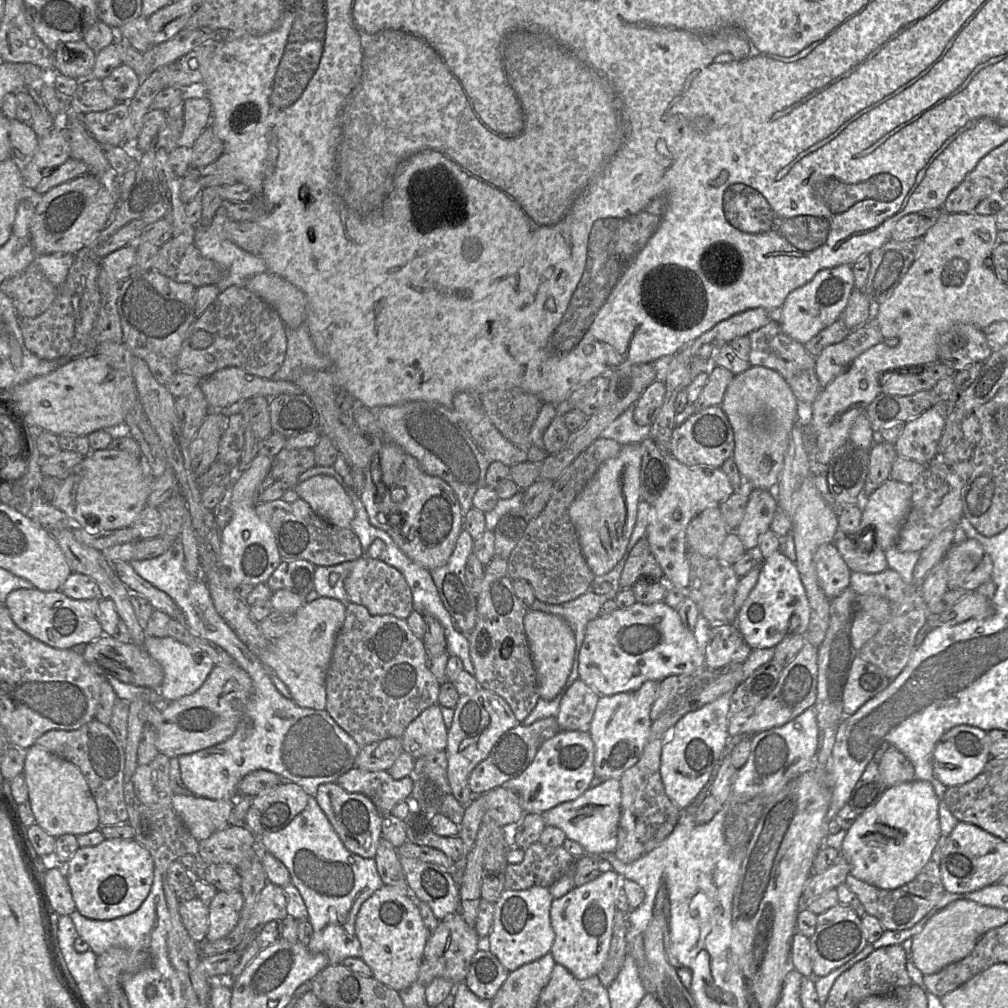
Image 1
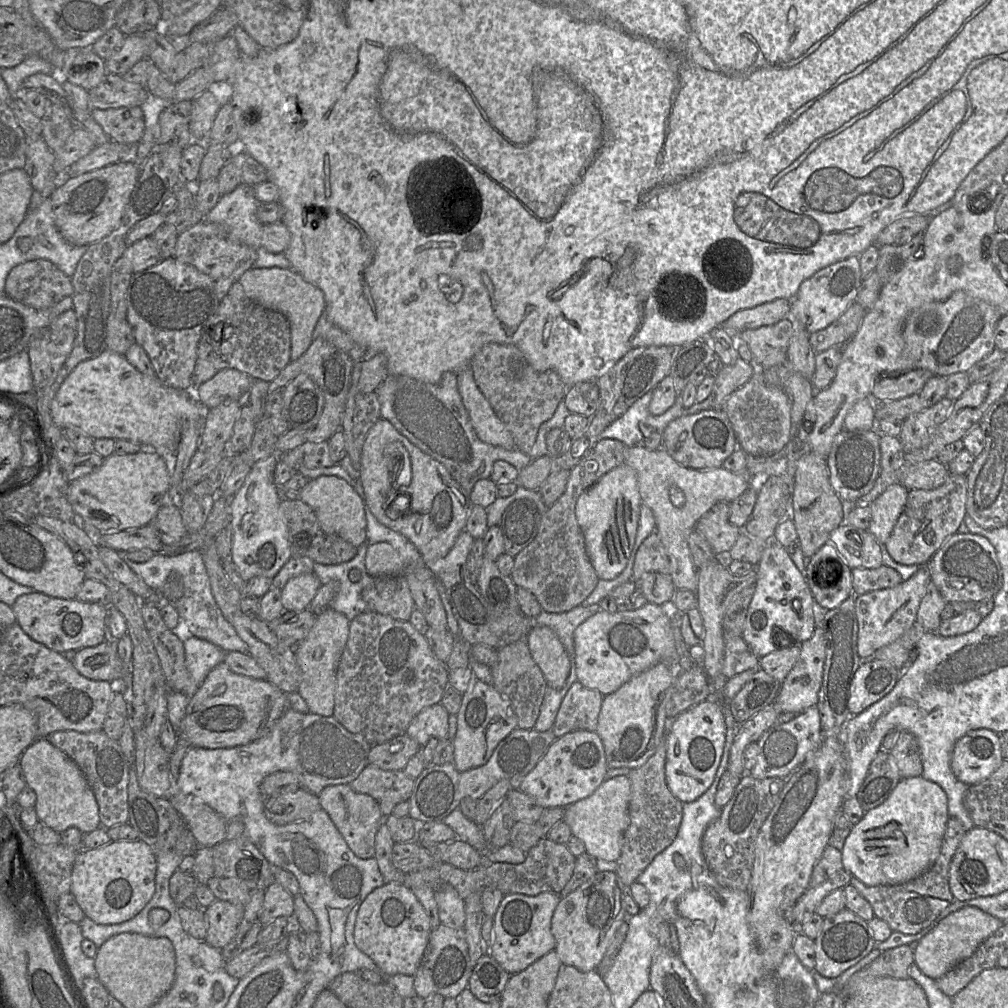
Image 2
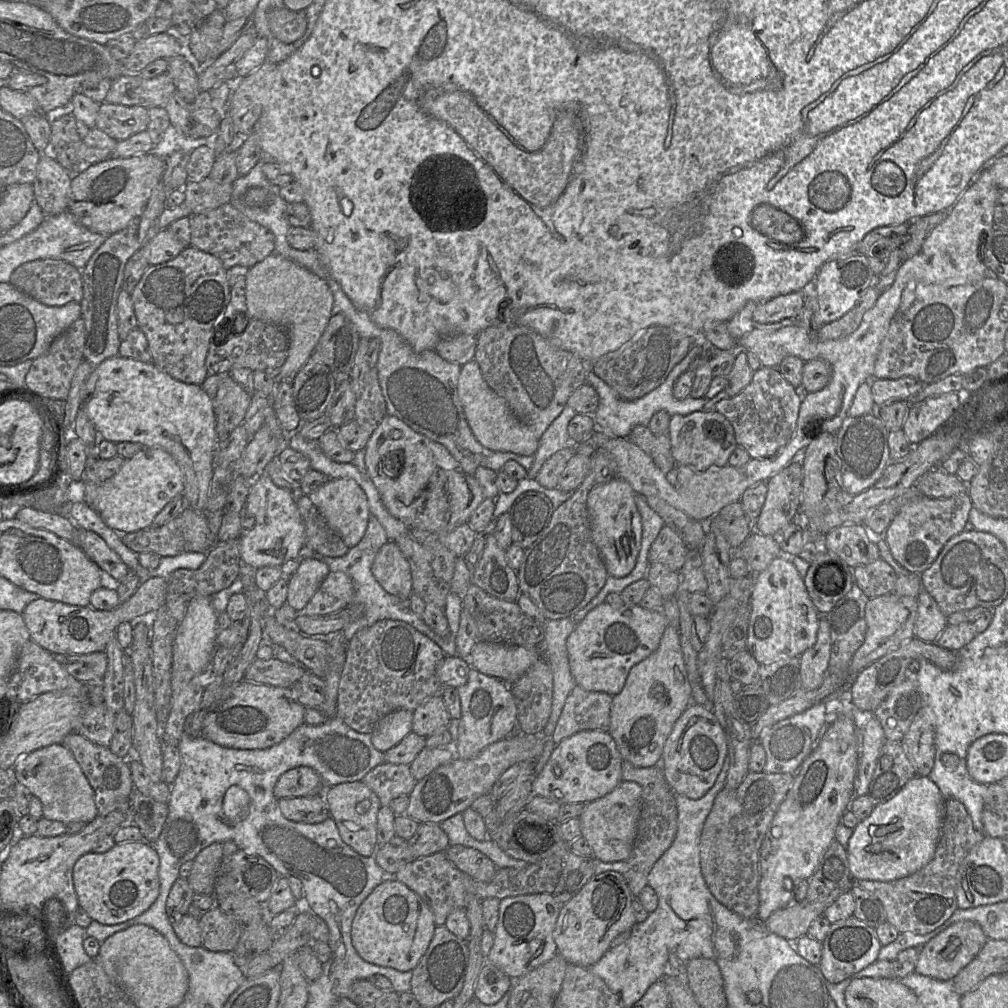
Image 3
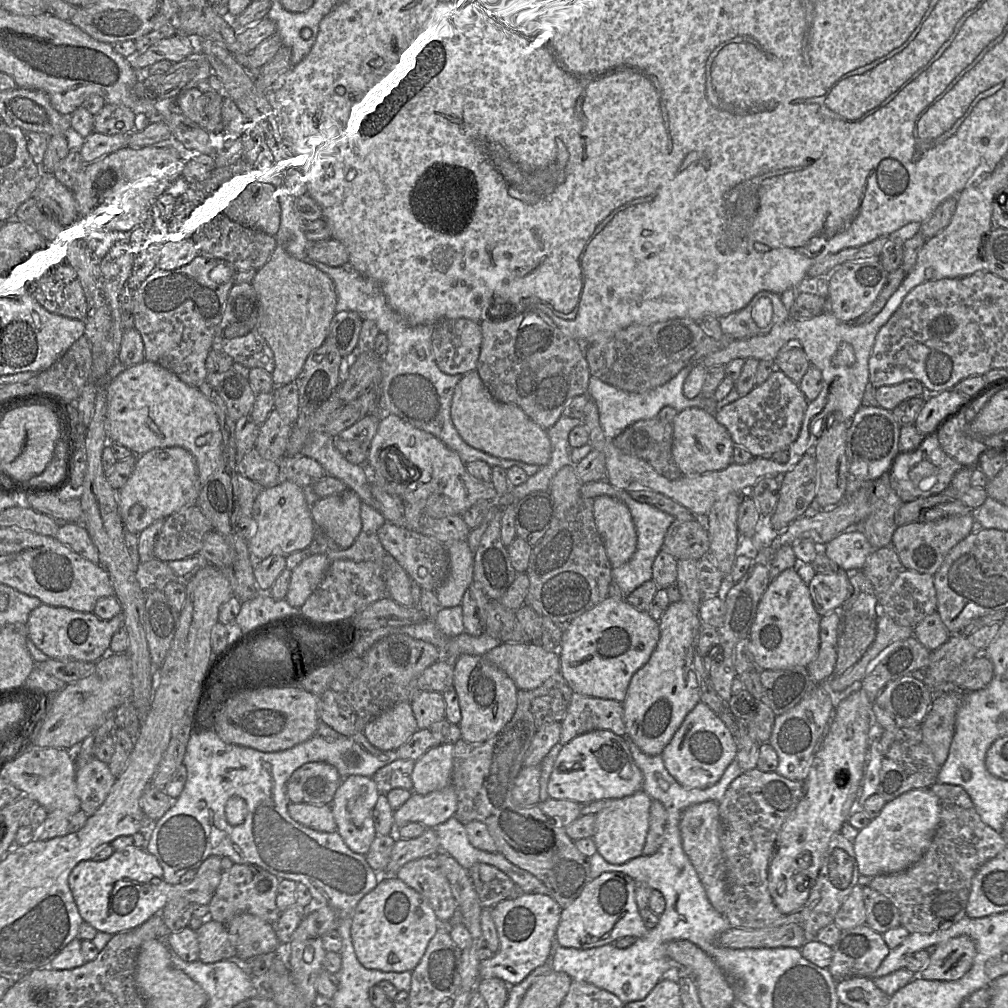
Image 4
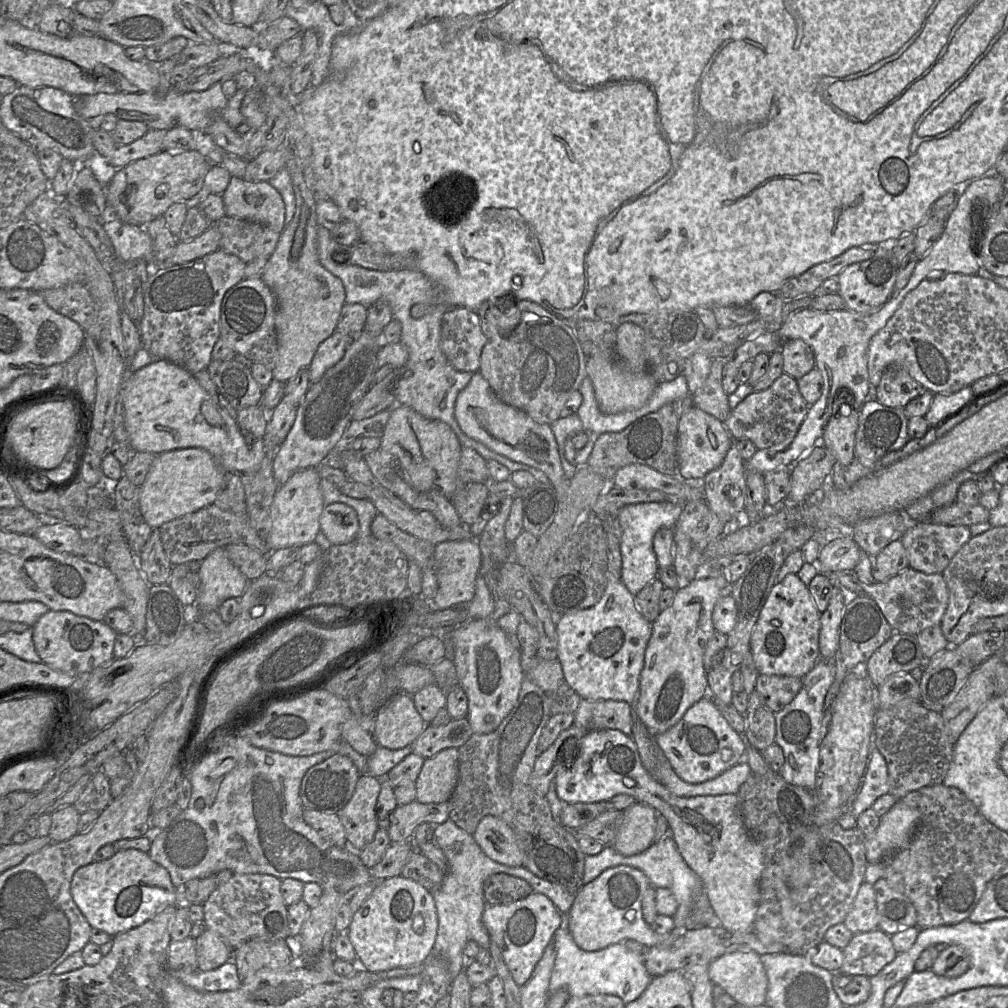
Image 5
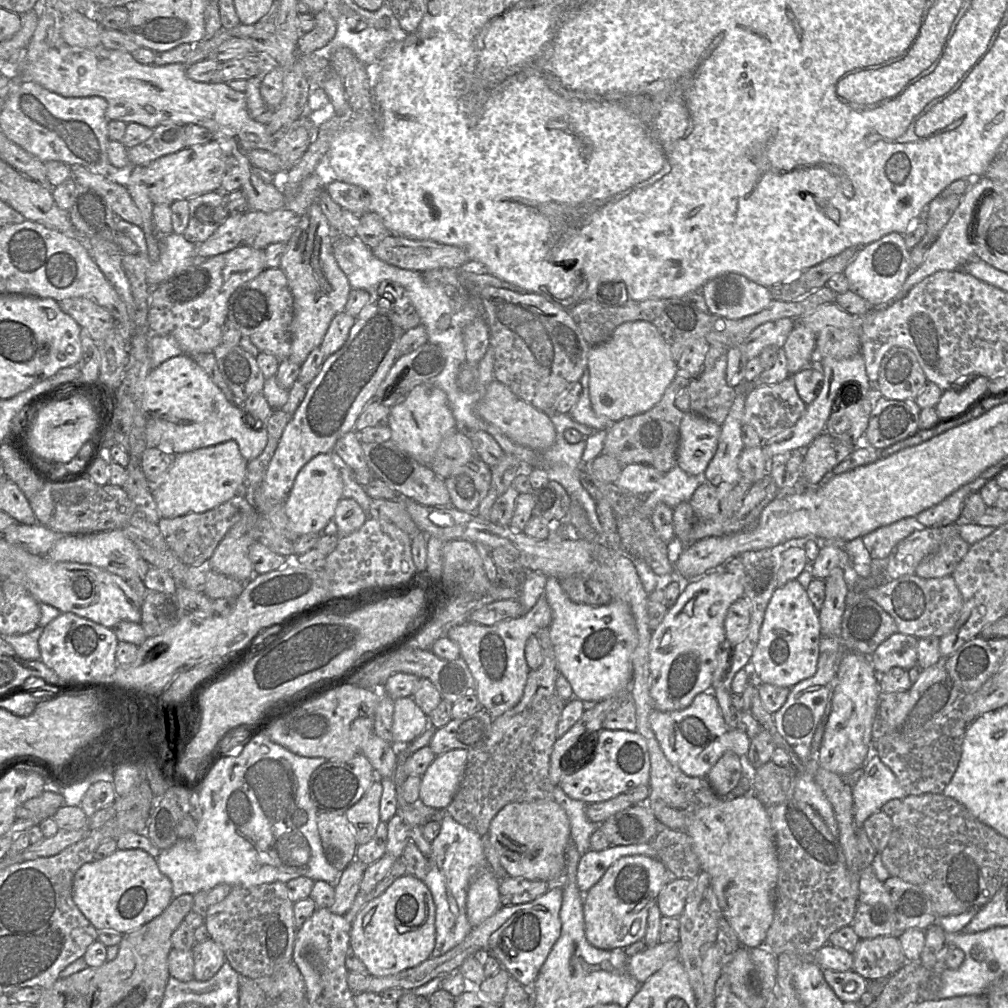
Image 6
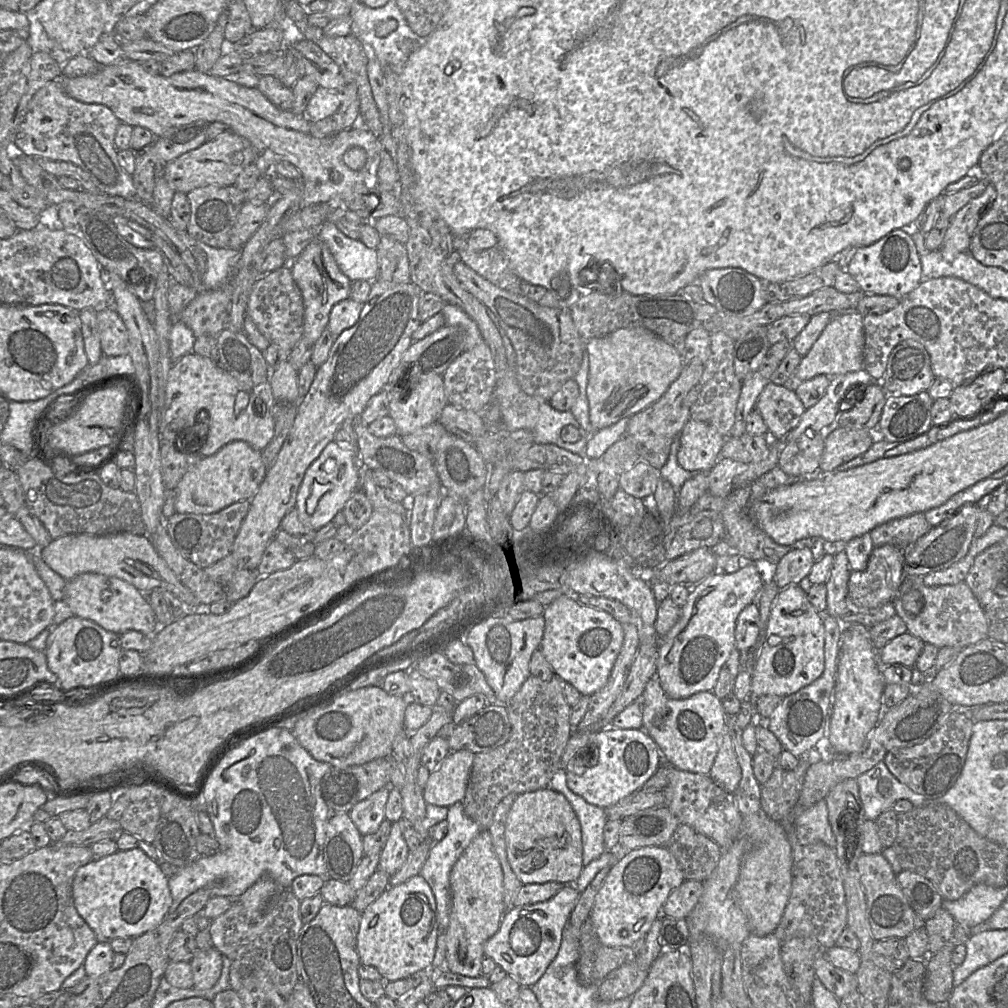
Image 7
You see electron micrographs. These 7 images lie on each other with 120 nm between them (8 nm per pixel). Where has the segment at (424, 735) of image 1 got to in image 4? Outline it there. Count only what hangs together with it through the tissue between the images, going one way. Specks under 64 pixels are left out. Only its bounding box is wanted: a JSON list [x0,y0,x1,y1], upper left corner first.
[411,691,446,729]

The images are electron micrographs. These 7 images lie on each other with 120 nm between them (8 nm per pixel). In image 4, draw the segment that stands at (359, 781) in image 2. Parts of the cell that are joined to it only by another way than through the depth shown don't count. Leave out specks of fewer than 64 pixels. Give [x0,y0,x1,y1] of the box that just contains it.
[373,759,415,794]

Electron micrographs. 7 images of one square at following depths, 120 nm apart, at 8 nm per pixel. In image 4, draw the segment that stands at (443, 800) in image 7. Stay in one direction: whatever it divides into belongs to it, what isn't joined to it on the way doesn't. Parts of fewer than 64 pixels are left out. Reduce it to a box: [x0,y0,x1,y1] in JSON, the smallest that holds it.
[412,744,454,795]

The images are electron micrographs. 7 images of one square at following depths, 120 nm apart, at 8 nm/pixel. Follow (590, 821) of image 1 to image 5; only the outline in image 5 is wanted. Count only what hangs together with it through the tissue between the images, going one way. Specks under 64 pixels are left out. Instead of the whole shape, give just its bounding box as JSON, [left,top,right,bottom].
[611,801,656,856]

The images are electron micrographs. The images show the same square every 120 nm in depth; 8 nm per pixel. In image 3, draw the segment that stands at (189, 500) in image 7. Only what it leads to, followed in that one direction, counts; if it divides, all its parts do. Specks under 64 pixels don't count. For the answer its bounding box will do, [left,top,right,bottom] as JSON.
[84,448,184,534]

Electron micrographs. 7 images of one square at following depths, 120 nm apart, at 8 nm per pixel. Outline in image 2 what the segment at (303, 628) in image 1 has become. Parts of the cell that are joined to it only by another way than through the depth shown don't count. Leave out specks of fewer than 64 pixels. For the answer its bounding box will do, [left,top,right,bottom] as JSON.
[294,607,350,717]

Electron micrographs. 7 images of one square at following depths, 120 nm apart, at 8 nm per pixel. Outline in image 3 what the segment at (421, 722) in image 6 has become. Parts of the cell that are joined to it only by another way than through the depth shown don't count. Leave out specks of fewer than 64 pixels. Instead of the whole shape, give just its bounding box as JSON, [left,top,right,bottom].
[371,709,414,752]

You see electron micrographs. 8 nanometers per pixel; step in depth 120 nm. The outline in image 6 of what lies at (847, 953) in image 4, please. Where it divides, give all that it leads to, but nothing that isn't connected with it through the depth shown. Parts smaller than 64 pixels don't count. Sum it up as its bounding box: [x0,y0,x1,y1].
[852,936,907,981]

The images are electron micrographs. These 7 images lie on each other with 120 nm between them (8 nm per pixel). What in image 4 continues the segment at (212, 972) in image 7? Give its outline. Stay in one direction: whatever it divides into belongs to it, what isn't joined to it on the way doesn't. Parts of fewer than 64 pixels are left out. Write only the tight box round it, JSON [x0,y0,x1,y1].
[196,919,236,963]

